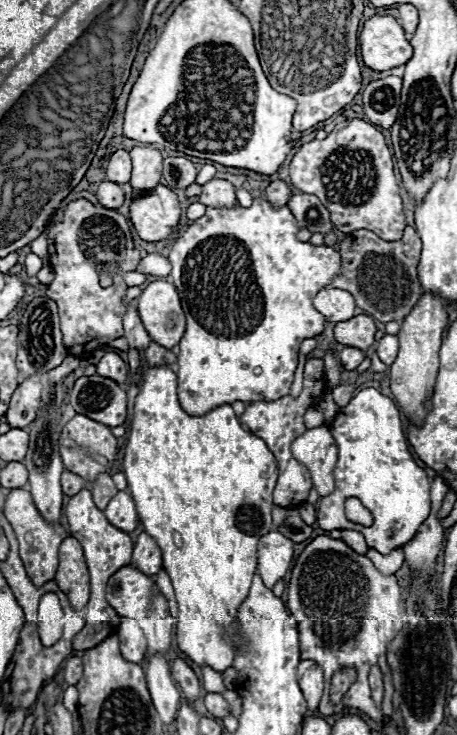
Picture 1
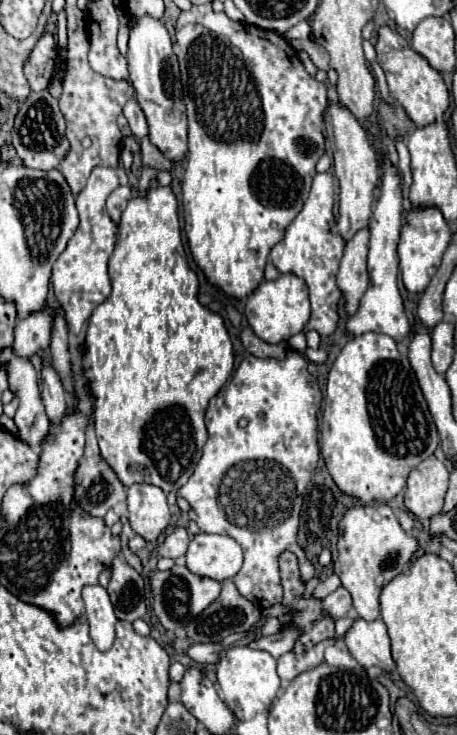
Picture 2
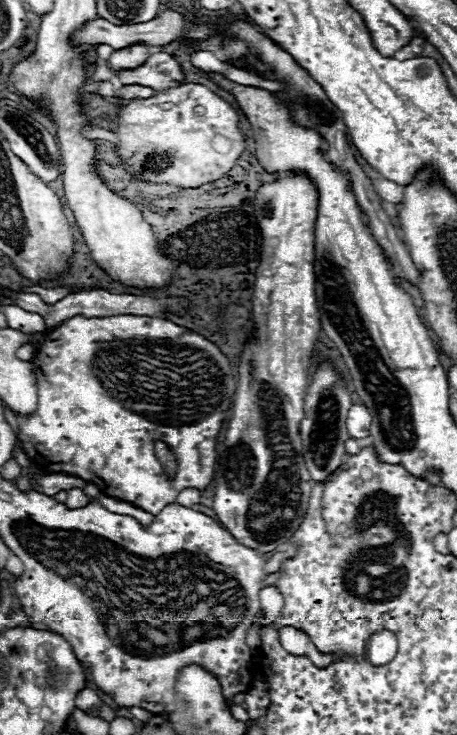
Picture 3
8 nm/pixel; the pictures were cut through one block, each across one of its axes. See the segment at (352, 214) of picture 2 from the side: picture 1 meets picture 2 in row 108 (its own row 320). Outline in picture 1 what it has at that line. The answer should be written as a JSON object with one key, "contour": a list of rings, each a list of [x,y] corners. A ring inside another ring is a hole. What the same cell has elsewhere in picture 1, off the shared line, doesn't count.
{"contour":[[[322,288],[316,298],[314,298],[314,306],[318,312],[322,312],[326,316],[328,322],[338,324],[338,322],[346,322],[356,314],[356,304],[350,292],[346,290],[338,290],[338,288]]]}

